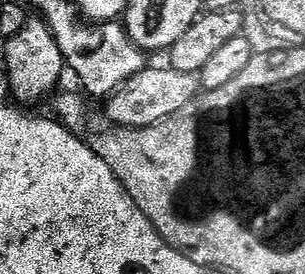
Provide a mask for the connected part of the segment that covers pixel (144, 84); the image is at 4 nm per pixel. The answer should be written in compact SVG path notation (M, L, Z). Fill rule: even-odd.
M172 68L164 69L141 70L104 103L105 114L113 121L110 123L114 127L138 130L144 126L158 126L161 121L171 117L175 112L185 110L187 104L191 104L193 99L198 97L198 75L175 72Z

